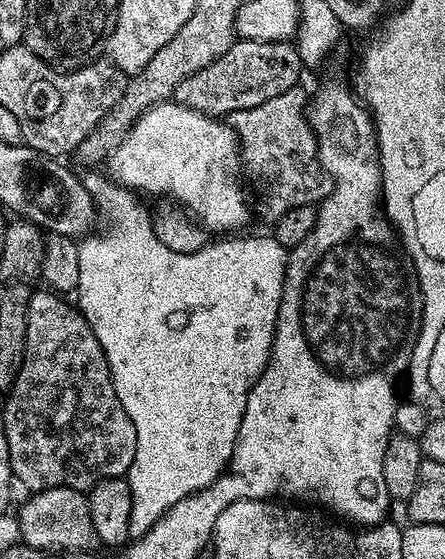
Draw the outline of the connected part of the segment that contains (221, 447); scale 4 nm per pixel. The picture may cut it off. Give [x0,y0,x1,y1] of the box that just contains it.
[76,181,287,537]

